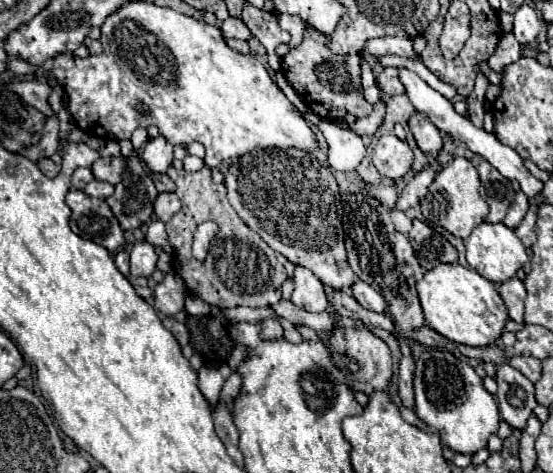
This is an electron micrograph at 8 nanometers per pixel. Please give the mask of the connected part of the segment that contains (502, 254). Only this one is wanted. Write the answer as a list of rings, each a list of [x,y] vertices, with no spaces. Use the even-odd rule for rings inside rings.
[[[481,223],[479,227],[475,227],[471,231],[471,235],[465,239],[465,247],[467,247],[467,261],[469,265],[485,279],[489,279],[491,283],[503,283],[511,277],[515,277],[515,273],[529,261],[529,255],[521,243],[521,239],[503,223]]]

